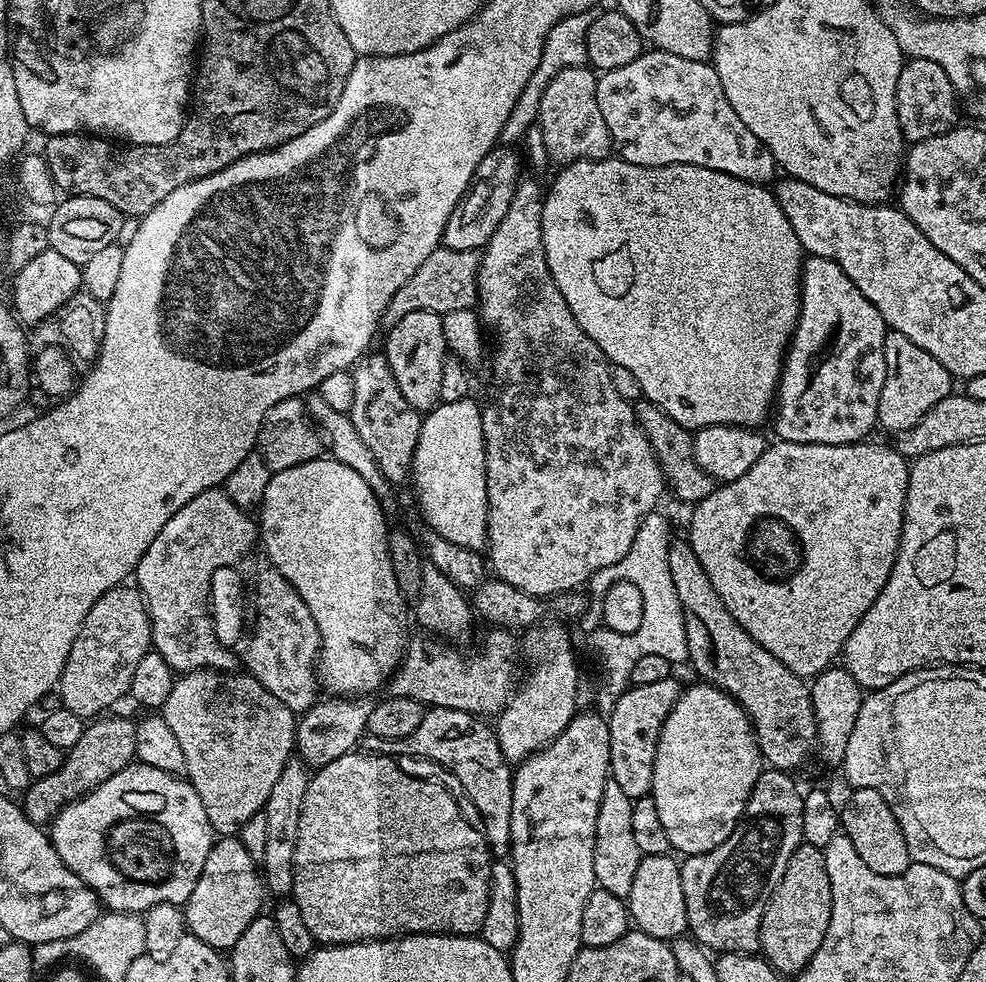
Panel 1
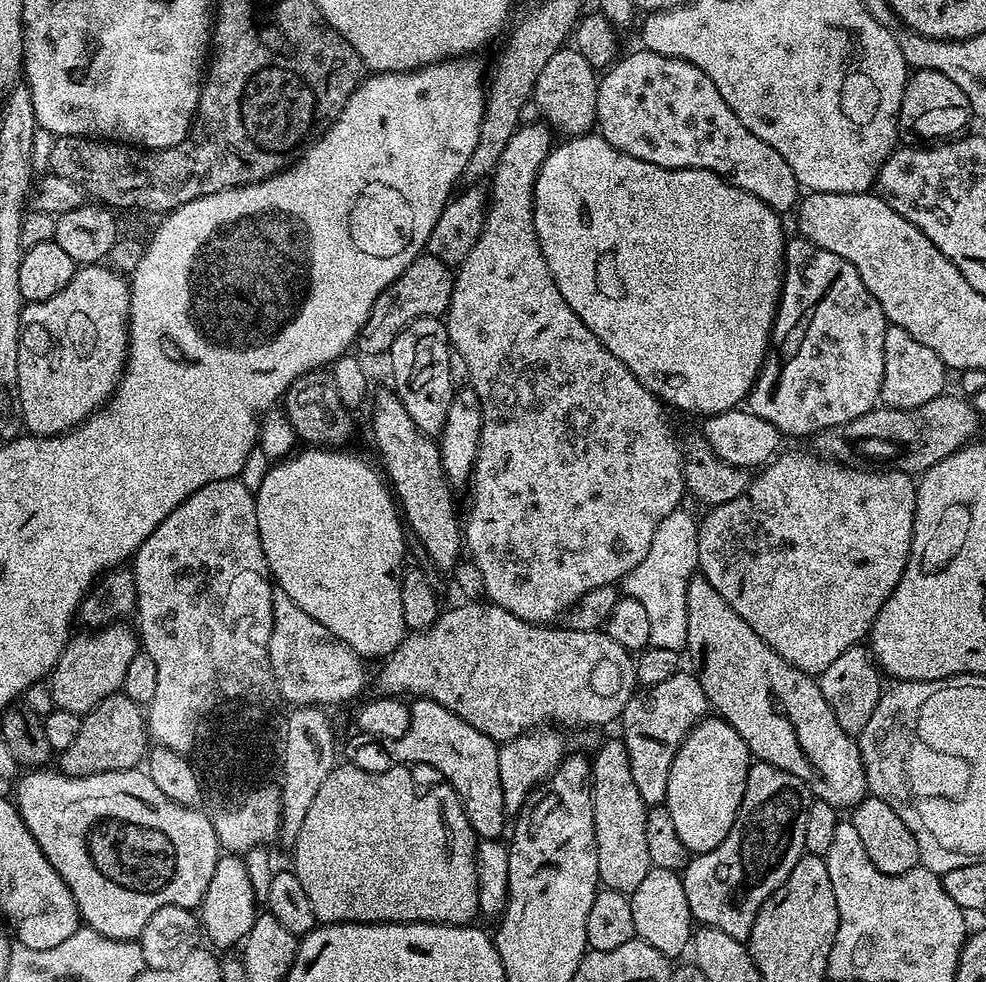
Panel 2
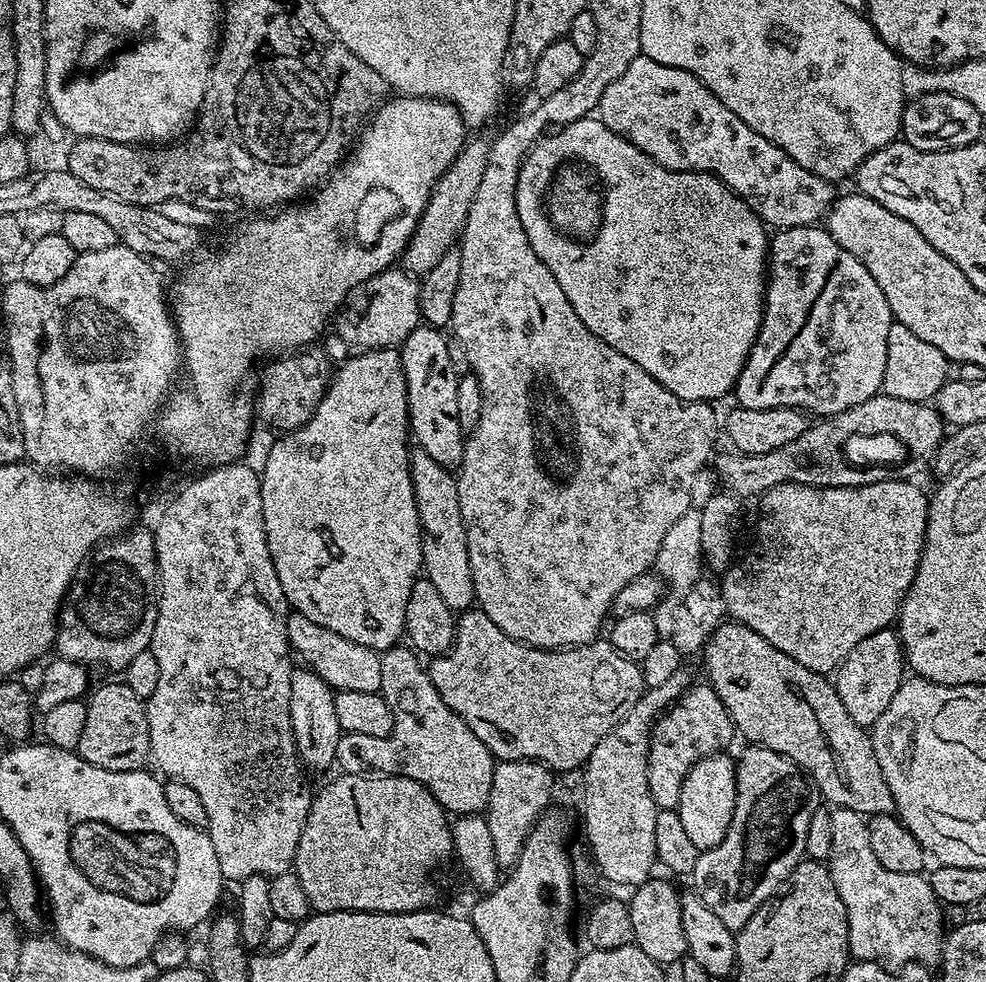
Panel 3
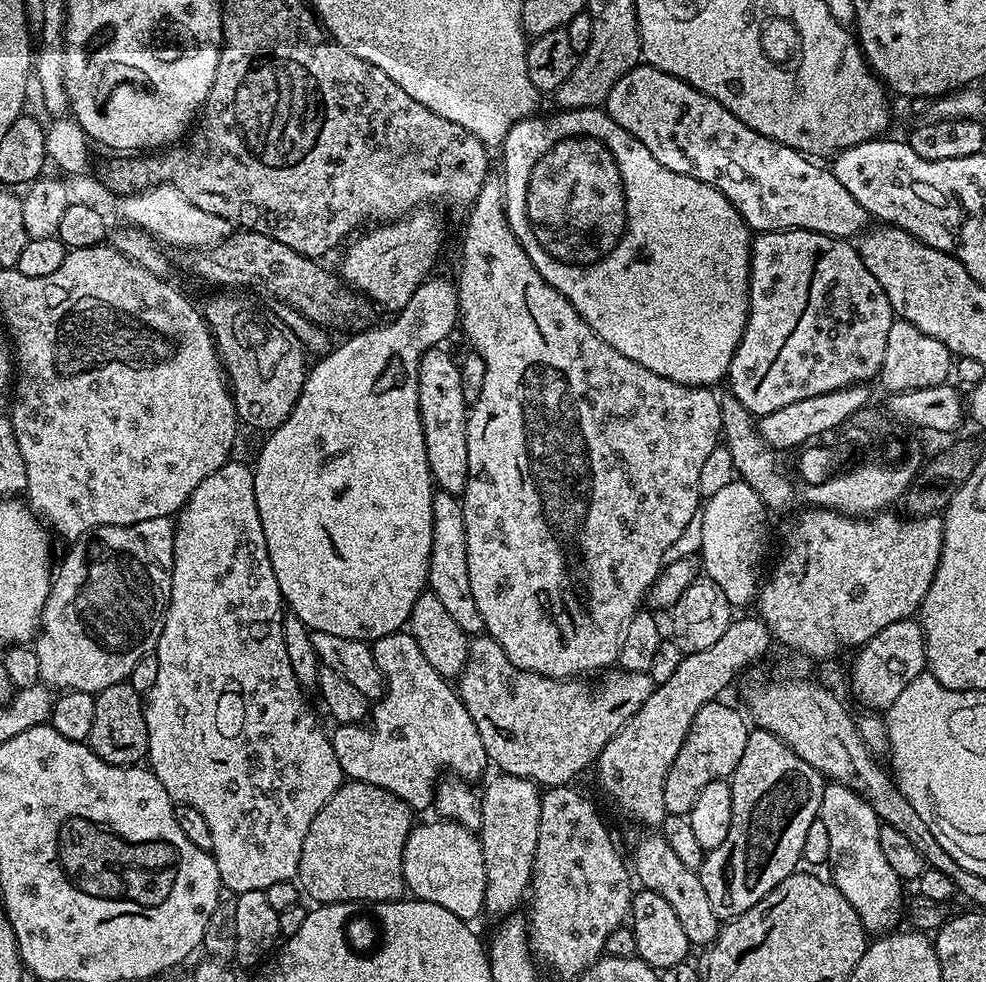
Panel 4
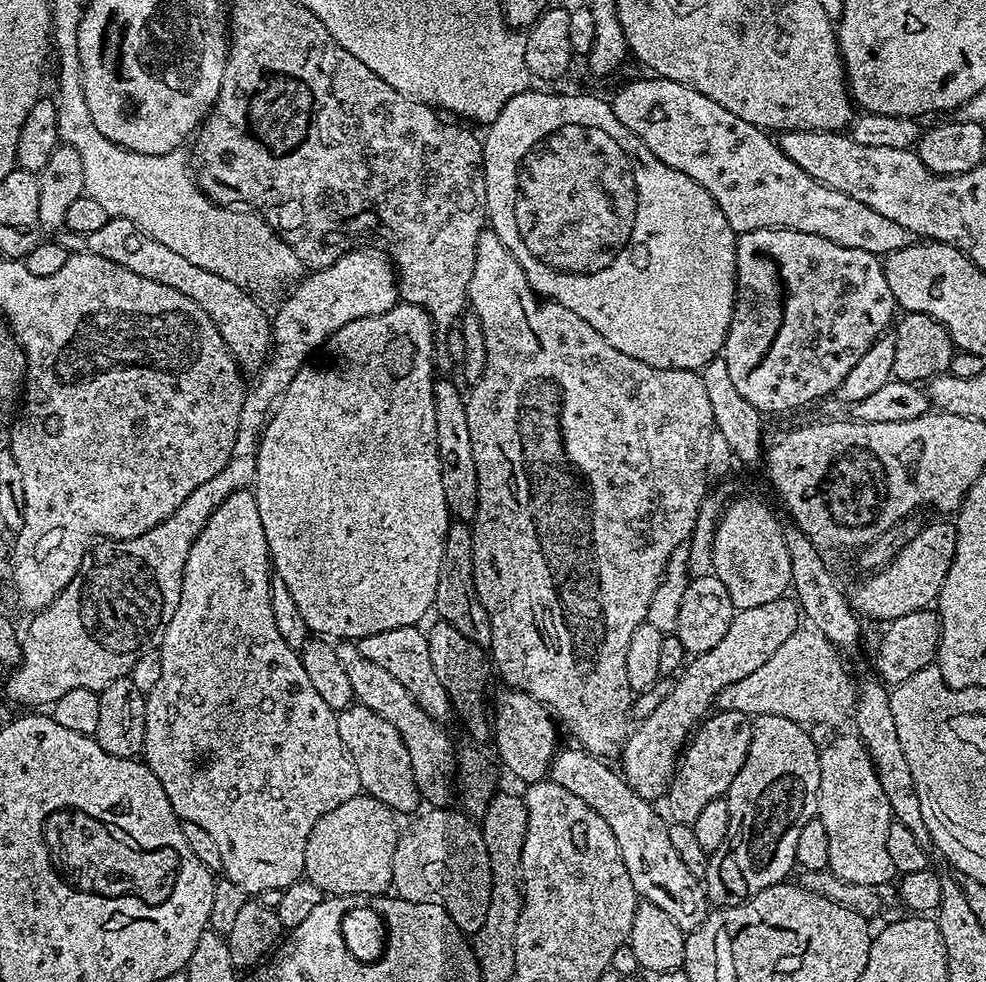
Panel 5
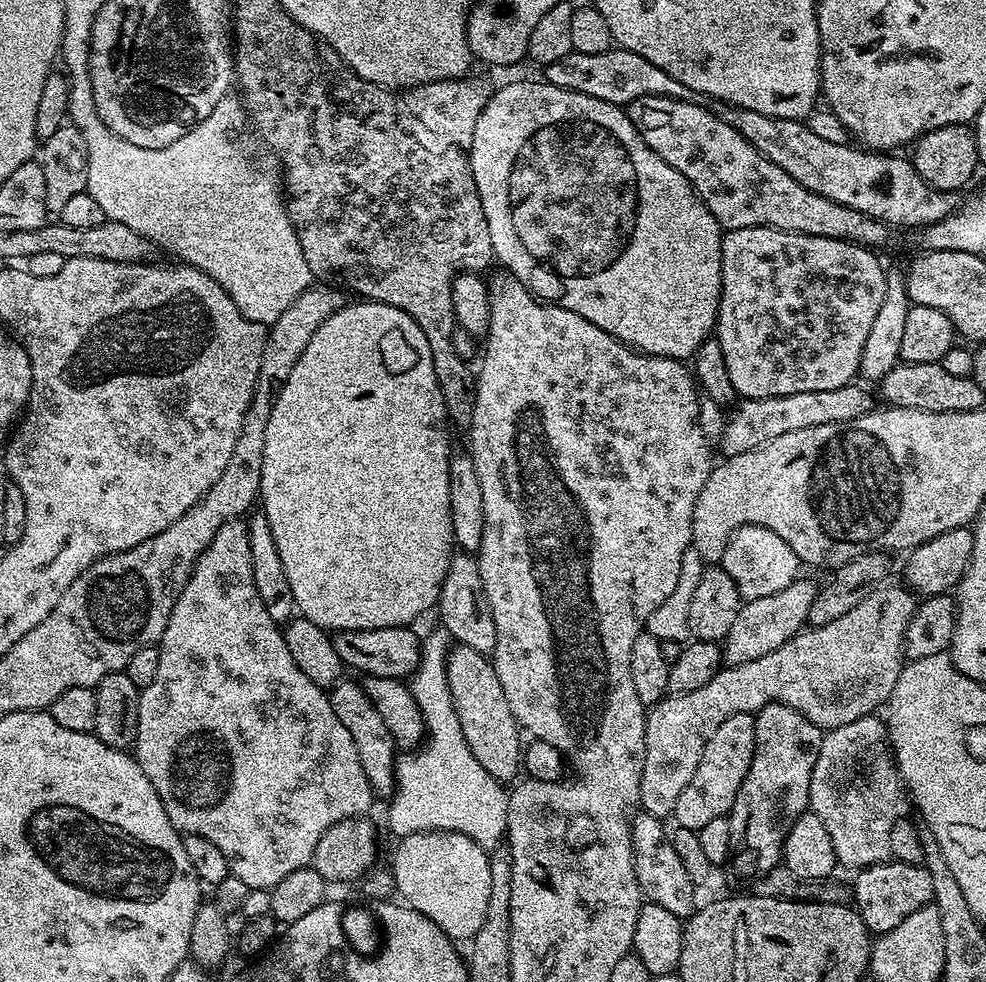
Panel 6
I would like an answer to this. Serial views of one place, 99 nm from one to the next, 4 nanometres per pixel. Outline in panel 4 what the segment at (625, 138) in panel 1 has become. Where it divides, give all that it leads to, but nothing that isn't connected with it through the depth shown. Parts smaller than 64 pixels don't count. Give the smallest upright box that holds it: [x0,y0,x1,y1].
[606,63,869,238]

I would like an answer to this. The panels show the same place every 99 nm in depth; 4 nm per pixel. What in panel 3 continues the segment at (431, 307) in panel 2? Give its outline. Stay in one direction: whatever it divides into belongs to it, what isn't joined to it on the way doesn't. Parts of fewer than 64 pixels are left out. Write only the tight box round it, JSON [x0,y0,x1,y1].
[334,266,422,350]

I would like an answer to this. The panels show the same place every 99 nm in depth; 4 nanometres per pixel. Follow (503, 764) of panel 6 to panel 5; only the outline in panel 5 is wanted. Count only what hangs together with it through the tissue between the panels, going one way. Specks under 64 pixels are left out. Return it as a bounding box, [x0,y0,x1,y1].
[427,619,490,741]

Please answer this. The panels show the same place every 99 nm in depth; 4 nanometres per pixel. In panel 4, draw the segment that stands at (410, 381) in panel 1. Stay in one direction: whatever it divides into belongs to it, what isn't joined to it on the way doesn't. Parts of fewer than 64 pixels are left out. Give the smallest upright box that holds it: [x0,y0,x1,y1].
[418,347,470,497]

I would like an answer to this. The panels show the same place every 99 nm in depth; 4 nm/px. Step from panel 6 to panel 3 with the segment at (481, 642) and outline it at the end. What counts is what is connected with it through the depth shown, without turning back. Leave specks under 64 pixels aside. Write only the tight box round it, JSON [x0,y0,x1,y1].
[411,450,474,614]

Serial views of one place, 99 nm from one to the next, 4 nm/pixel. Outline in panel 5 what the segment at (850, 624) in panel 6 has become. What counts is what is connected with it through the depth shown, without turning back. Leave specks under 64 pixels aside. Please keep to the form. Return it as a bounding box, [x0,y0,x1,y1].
[714,626,857,726]

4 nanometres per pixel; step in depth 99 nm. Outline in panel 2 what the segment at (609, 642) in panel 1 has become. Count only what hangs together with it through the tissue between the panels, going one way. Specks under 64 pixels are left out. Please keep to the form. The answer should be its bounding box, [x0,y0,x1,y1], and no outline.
[622,507,700,652]

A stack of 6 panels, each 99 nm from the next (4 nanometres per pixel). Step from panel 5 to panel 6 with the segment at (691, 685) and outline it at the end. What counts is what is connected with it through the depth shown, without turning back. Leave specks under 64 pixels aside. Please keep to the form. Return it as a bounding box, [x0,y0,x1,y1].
[722,578,818,665]

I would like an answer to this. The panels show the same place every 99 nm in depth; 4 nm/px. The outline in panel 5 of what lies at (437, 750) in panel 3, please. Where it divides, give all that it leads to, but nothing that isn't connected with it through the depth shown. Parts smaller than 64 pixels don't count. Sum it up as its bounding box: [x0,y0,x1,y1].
[336,624,452,814]

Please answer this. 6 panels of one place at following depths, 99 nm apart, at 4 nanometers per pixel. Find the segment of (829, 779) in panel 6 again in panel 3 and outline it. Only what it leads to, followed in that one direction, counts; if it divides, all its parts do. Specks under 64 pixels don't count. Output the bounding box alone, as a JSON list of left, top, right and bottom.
[826,807,945,966]

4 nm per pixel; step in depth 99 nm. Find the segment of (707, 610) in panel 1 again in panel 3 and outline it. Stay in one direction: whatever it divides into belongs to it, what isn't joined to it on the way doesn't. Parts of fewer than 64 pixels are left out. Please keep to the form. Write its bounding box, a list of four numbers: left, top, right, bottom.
[702,622,869,810]

